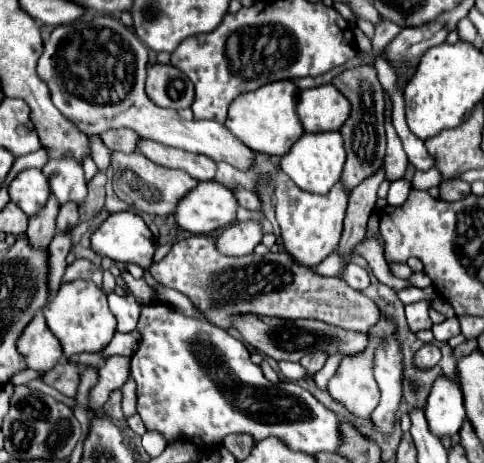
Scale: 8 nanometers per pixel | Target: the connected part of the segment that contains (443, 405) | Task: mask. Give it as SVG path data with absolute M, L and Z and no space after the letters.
M440 375L430 389L424 413L432 433L436 433L438 437L454 435L466 419L464 395L458 379Z

